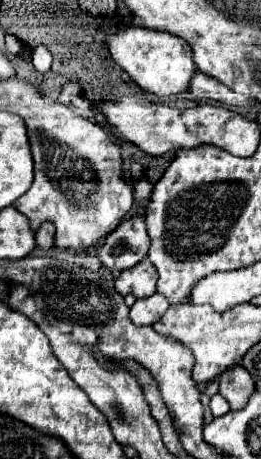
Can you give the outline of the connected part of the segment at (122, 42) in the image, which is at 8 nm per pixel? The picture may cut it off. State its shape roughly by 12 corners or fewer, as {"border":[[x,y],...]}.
{"border":[[128,25],[106,33],[112,59],[158,97],[186,91],[190,45]]}

